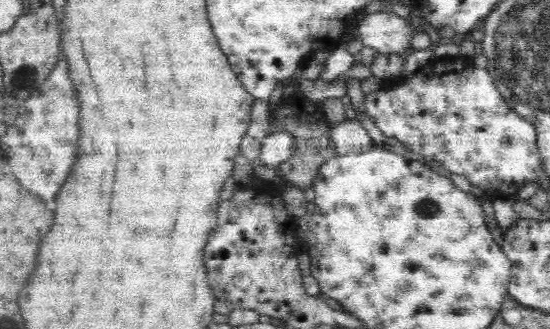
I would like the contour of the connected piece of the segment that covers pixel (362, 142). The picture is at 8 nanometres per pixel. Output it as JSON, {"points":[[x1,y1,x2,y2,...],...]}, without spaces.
{"points":[[353,116,330,127,330,132,337,156,364,153,374,146,368,131]]}

